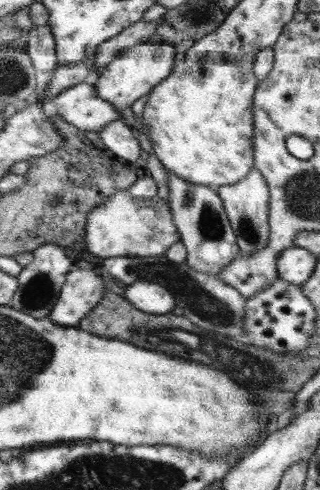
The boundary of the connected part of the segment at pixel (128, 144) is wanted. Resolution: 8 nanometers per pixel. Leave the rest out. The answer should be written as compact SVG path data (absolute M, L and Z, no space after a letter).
M120 118L107 124L99 131L99 135L107 148L116 156L130 160L131 163L134 163L136 158L140 158L140 144L138 144L138 140L130 132L130 128L120 122Z

